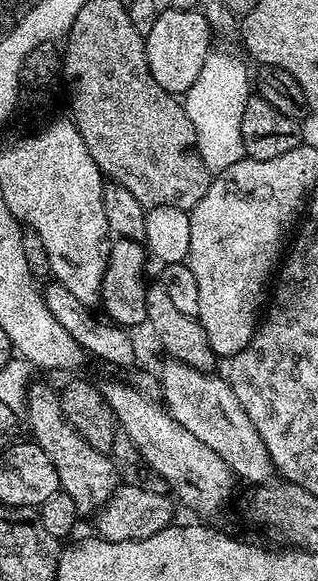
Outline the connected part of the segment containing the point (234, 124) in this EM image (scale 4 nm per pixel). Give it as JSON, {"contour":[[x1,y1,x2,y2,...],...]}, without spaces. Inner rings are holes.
{"contour":[[214,49,207,56,207,64,195,79,195,84,183,95,183,105,191,124,195,124,197,151,210,172,226,170,243,157,241,125,243,108,251,97,251,70,233,54]]}

